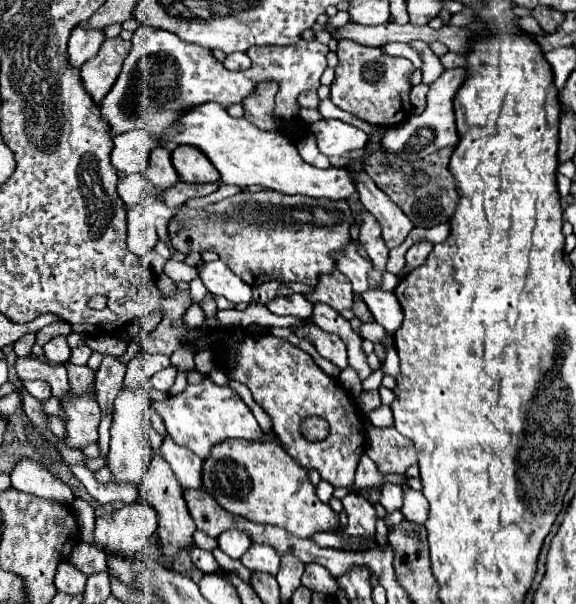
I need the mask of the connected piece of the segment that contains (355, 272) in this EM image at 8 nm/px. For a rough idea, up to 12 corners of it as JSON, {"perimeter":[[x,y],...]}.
{"perimeter":[[353,242],[337,254],[337,270],[351,280],[355,294],[369,290],[373,264]]}

